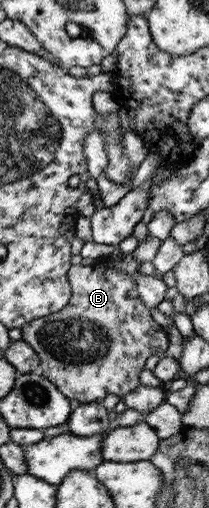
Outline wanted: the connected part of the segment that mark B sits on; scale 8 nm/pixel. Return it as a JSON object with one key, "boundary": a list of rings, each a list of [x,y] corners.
{"boundary":[[[78,260],[68,271],[72,286],[72,298],[64,309],[56,313],[33,319],[23,325],[21,339],[30,344],[40,358],[42,374],[55,383],[69,399],[77,399],[80,404],[103,401],[110,394],[122,397],[139,385],[140,374],[145,368],[145,360],[157,350],[166,350],[169,344],[167,330],[159,326],[141,299],[131,298],[129,292],[136,288],[131,275],[121,276],[120,270],[107,266],[103,274],[99,266],[82,266]]]}

